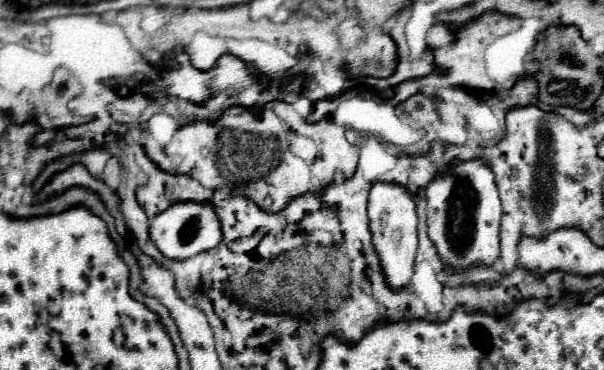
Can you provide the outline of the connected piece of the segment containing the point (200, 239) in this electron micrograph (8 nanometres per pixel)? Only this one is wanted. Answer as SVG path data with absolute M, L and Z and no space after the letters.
M176 203L156 215L150 223L150 239L158 251L168 259L190 259L198 253L210 251L220 245L220 221L210 203Z

